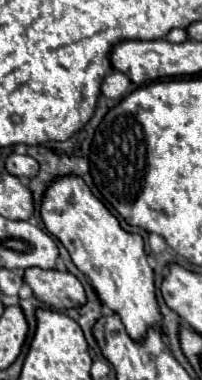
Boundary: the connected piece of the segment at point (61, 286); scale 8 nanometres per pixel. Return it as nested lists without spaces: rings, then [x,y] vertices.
[[[31,267],[25,271],[25,283],[33,289],[35,297],[55,309],[71,309],[87,303],[85,289],[81,281],[71,273],[61,273],[55,269]]]

